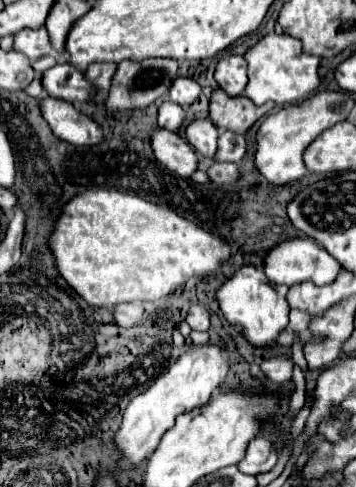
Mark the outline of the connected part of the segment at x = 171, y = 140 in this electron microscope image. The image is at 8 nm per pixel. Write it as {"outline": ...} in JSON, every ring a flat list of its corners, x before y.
{"outline":[[157,128,151,134,151,148,157,160,181,178,191,178,199,168,199,158,195,150,179,134]]}

